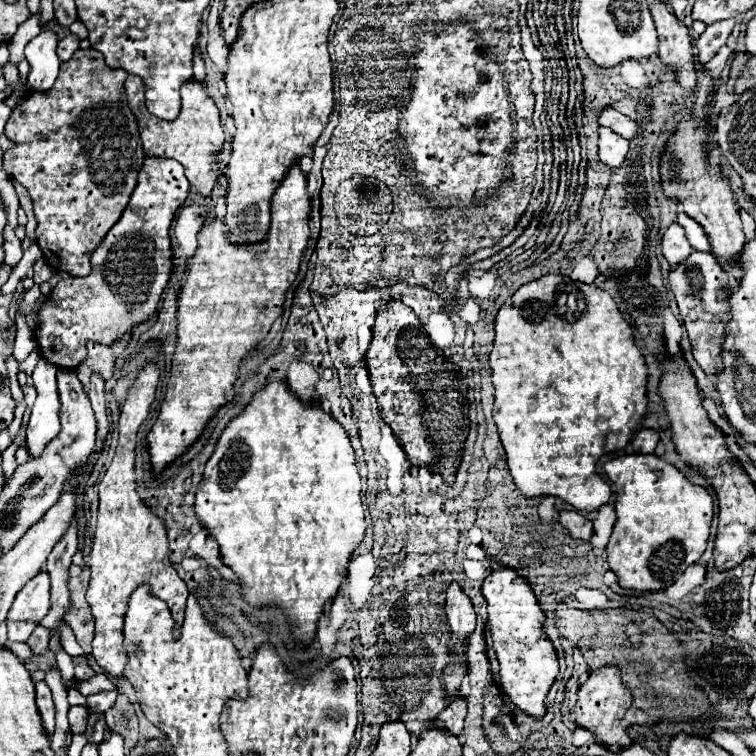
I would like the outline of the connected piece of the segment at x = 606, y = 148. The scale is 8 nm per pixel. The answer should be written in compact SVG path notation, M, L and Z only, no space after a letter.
M599 127L599 159L609 167L621 167L629 153L629 141Z

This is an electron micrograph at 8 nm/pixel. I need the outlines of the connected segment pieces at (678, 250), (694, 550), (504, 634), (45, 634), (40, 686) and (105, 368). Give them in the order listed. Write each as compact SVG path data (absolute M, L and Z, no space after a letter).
M673 223L665 231L661 247L663 247L663 255L671 263L671 267L681 265L691 255L691 251L693 251L689 241L687 241L687 237L685 237L685 233L683 233L683 229L677 223Z
M625 455L605 463L605 473L615 485L617 501L617 521L613 535L607 543L607 563L611 571L619 577L619 585L629 591L661 591L685 569L697 563L707 549L711 519L713 519L713 499L707 489L691 485L679 469L655 455Z
M491 561L491 573L481 585L481 593L487 601L489 621L487 627L493 637L493 649L499 663L499 687L511 699L511 703L525 715L541 719L545 715L545 697L559 673L557 653L543 637L543 611L535 601L535 593L513 569L503 569Z
M39 625L39 629L35 629L35 633L33 633L31 641L27 641L27 645L33 649L35 655L41 655L49 649L49 637L51 637L51 633Z
M45 681L37 683L35 685L37 689L37 711L43 719L43 729L47 735L53 735L53 729L55 729L55 705L53 705L53 699L51 699L51 689L47 687Z
M89 341L87 343L87 361L83 365L79 365L79 369L75 373L77 373L79 381L83 383L83 387L89 389L89 379L93 373L101 375L107 381L113 377L113 367L115 367L115 355L113 355L111 347Z

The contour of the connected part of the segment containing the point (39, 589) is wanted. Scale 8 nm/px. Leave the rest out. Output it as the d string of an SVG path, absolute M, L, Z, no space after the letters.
M41 571L17 593L7 621L41 621L49 611L49 575Z

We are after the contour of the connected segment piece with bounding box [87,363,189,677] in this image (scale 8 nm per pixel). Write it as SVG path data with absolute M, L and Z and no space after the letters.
M153 363L145 365L121 409L119 445L115 449L113 463L99 485L97 529L93 535L93 547L87 561L91 569L87 603L91 605L95 617L93 657L99 663L99 667L103 667L113 677L123 677L127 665L127 651L123 649L123 619L127 613L131 593L145 583L149 585L151 595L163 599L169 605L171 615L175 619L175 639L181 637L179 629L185 619L185 603L189 595L185 581L177 575L177 571L169 563L169 547L163 521L159 521L159 517L155 517L155 513L151 513L151 509L143 505L143 501L135 491L135 435L139 425L145 421L149 413L157 381L159 381L159 369Z

